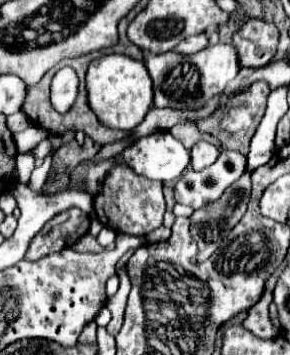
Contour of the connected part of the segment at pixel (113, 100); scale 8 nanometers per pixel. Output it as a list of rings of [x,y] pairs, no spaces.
[[[109,54],[93,60],[87,68],[85,86],[87,86],[89,108],[97,114],[99,122],[107,128],[133,130],[143,122],[145,114],[153,104],[153,86],[145,70],[145,64],[125,54]]]

